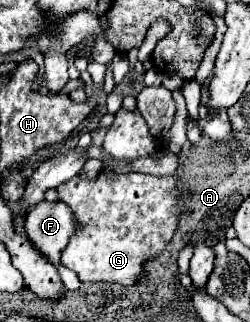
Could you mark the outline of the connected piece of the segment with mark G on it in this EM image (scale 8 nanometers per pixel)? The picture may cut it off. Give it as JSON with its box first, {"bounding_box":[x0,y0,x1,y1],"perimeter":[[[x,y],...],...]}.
{"bounding_box":[58,174,182,286],"perimeter":[[[120,174],[112,178],[96,176],[92,180],[72,178],[58,188],[58,198],[66,202],[76,214],[82,230],[72,236],[70,244],[62,252],[62,264],[78,274],[82,282],[118,282],[130,286],[138,282],[142,272],[142,262],[150,256],[156,256],[172,238],[178,222],[178,214],[182,208],[182,198],[176,190],[176,174],[174,176],[152,176],[152,174]]]}

